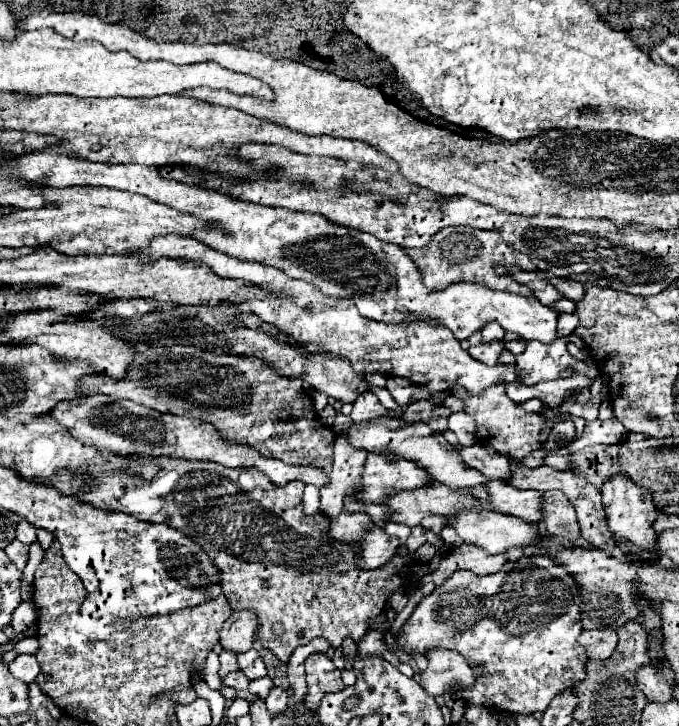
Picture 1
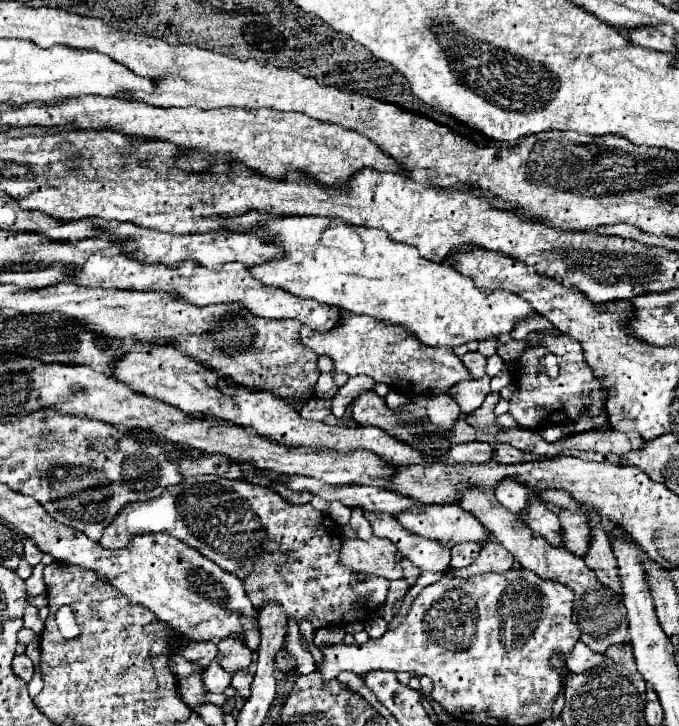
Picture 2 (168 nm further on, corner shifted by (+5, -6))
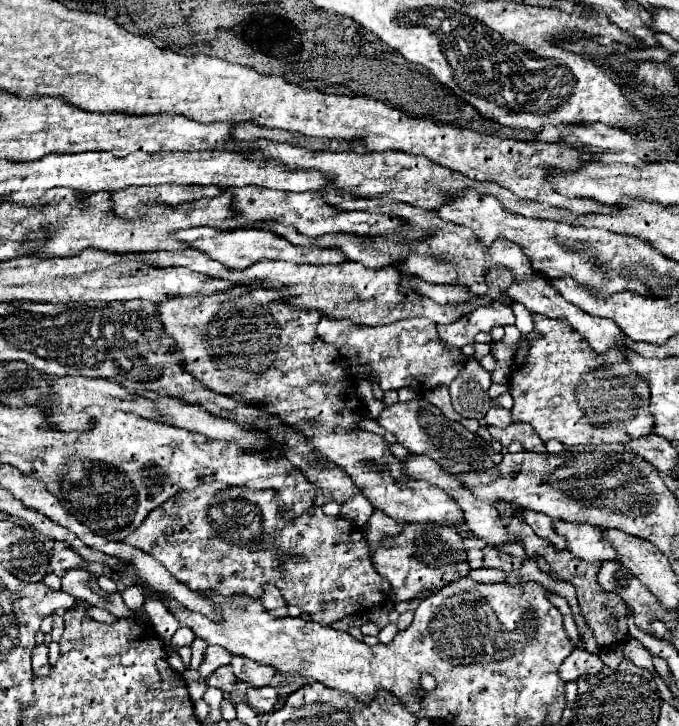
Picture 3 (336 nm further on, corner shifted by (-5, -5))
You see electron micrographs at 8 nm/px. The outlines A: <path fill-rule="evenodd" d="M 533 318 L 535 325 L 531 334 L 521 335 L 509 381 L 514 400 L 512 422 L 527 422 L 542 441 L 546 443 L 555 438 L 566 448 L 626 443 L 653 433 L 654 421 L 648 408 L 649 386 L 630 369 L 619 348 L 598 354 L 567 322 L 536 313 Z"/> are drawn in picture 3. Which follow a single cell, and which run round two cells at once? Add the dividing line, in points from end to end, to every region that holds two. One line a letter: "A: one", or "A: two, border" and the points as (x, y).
A: one

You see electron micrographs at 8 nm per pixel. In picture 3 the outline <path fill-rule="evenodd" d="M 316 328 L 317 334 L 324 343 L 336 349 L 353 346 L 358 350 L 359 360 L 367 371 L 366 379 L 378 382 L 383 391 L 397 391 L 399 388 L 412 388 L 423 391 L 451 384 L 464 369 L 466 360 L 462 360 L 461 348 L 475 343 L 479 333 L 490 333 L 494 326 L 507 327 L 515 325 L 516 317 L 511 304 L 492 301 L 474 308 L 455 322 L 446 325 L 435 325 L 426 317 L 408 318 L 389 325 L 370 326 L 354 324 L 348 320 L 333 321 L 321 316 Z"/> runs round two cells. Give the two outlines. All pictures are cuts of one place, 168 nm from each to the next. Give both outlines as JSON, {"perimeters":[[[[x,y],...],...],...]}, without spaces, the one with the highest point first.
{"perimeters":[[[[492,301],[474,308],[455,322],[437,325],[439,338],[452,349],[475,343],[479,333],[490,333],[494,326],[507,327],[515,325],[516,317],[511,304],[502,301]]],[[[321,316],[316,328],[317,334],[324,343],[336,349],[353,346],[358,350],[359,360],[367,371],[366,379],[378,382],[383,391],[397,391],[399,388],[412,388],[423,391],[451,384],[464,369],[466,360],[462,360],[460,349],[445,345],[437,332],[437,325],[426,317],[408,318],[389,325],[370,326],[354,324],[348,320],[333,321]]]]}

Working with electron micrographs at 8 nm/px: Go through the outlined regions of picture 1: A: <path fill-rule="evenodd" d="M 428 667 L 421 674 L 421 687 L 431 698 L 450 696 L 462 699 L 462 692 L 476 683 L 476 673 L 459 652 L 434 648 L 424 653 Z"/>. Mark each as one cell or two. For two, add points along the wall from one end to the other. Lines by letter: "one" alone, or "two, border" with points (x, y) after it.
A: one

